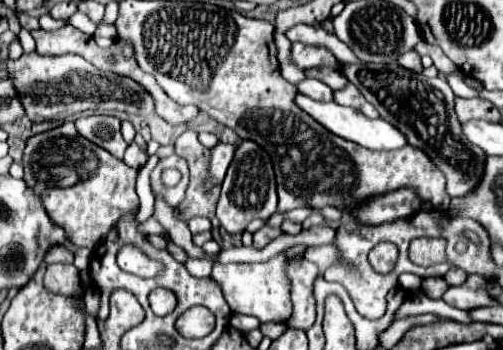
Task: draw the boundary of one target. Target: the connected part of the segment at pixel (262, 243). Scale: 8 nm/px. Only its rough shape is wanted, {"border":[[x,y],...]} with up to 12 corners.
{"border":[[269,226],[253,234],[253,246],[265,248],[281,234],[281,228]]}

